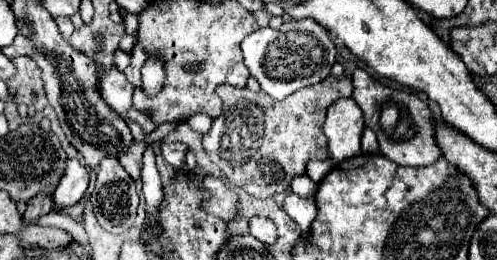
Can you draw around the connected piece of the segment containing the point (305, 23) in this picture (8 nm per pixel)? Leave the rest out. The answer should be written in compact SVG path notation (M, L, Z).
M310 17L284 21L280 29L258 29L242 41L242 51L252 77L262 85L262 91L274 99L284 99L302 87L316 85L330 77L338 53L330 33Z

